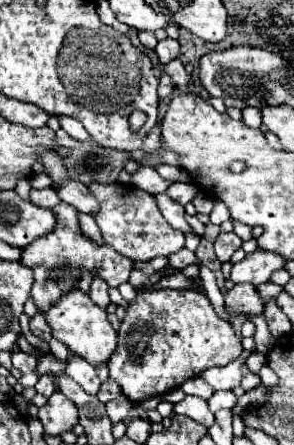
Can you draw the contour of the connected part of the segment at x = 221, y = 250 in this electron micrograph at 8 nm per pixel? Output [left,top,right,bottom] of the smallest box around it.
[214,233,242,257]

